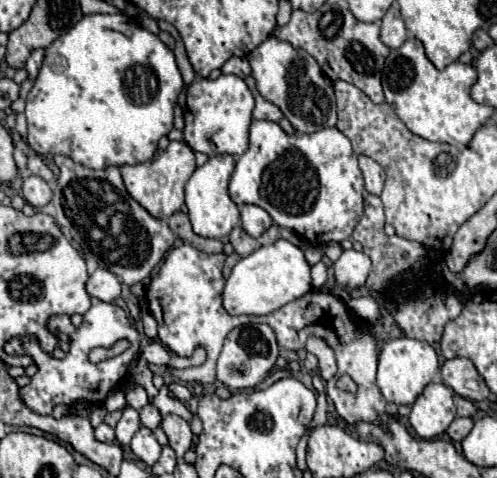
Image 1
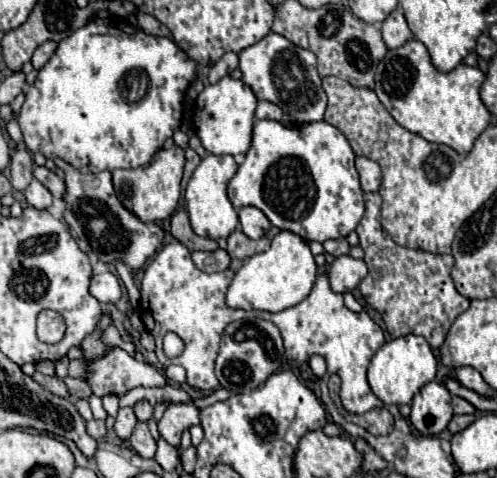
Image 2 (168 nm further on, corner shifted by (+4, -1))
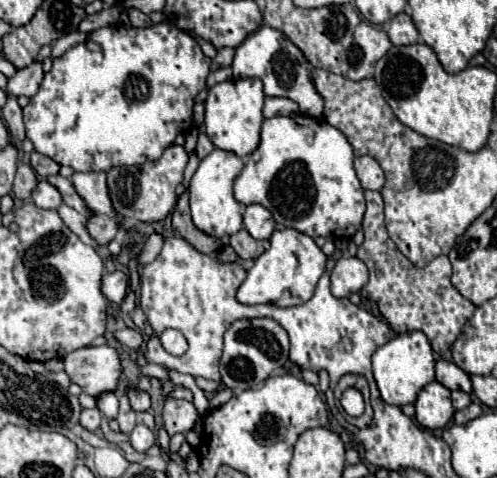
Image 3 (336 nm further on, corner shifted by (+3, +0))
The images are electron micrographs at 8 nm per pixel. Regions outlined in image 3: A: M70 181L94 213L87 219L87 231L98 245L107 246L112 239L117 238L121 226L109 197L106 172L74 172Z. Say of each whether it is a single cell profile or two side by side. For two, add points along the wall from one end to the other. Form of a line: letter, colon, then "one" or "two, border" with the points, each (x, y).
A: one

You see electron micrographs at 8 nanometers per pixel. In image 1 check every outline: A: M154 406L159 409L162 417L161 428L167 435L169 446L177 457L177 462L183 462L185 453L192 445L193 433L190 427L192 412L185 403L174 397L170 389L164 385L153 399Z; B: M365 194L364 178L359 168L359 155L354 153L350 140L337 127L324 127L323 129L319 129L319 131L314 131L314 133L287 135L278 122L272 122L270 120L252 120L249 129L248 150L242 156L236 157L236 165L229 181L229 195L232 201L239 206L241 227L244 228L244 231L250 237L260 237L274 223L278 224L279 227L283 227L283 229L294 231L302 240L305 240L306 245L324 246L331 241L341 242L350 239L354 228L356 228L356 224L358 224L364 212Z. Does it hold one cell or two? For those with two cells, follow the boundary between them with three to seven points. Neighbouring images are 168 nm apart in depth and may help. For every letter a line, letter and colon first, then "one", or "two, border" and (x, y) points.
A: two, border (164, 415), (166, 413), (176, 413), (189, 424)
B: two, border (239, 206), (247, 203), (257, 204), (267, 212), (273, 222)

